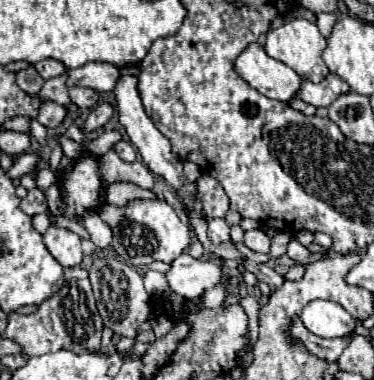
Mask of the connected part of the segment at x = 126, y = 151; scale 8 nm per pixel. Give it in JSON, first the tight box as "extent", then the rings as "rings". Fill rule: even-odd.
{"extent":[115,140,135,162],"rings":[[[119,140],[117,144],[115,144],[115,152],[117,152],[117,156],[123,160],[123,162],[135,162],[135,148],[129,144],[129,142],[125,142],[125,140]]]}

